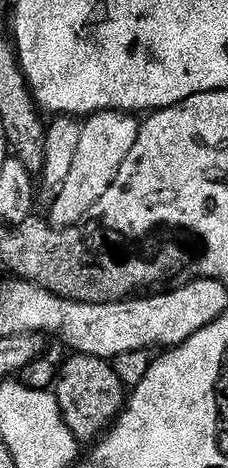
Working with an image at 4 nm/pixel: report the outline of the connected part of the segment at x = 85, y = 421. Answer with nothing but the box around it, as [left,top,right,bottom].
[54,354,126,441]

